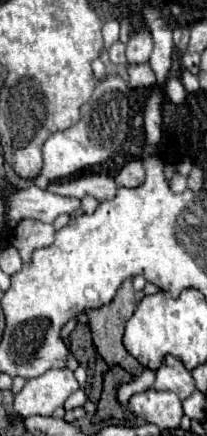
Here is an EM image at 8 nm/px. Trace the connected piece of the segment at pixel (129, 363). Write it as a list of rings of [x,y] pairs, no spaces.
[[[127,278],[121,288],[117,290],[115,298],[111,304],[105,304],[97,310],[87,310],[87,318],[89,318],[89,328],[91,328],[91,334],[93,334],[93,342],[95,342],[95,348],[97,352],[101,354],[101,358],[109,364],[109,366],[121,366],[125,372],[129,372],[131,376],[139,376],[143,366],[125,350],[123,346],[123,330],[125,330],[125,322],[131,318],[131,314],[135,312],[135,292],[133,292],[133,284],[131,280]]]

